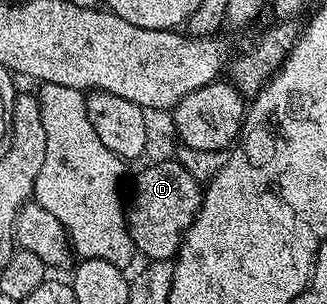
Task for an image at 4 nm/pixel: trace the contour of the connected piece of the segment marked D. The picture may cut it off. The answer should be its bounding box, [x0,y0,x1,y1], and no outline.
[127,158,202,261]

